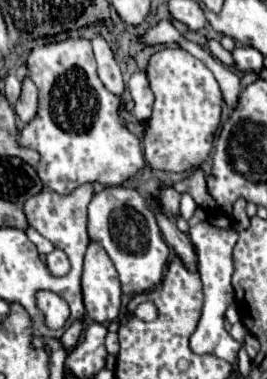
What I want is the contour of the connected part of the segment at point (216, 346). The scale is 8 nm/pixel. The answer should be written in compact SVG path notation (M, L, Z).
M198 207L188 223L190 223L188 235L190 235L190 241L196 249L198 261L200 261L198 271L200 271L200 279L202 279L202 285L204 285L204 309L202 309L202 317L198 321L198 327L190 337L190 349L192 349L192 353L198 353L198 355L208 353L208 355L216 355L224 361L236 363L238 351L240 351L242 345L238 341L234 341L232 335L226 331L224 313L226 313L226 307L234 299L230 277L232 277L232 271L234 271L234 267L232 267L232 247L238 239L238 233L232 227L232 219L222 215L218 209L200 209Z

